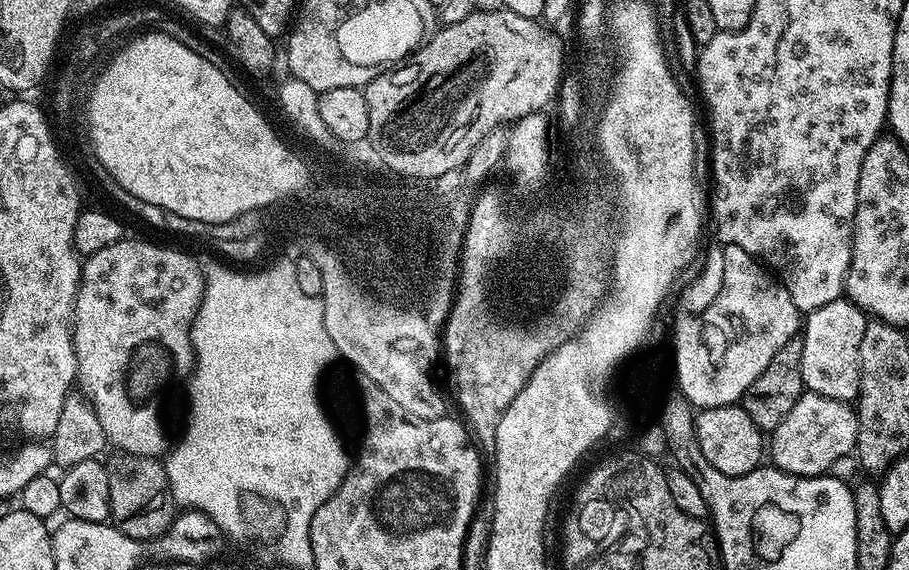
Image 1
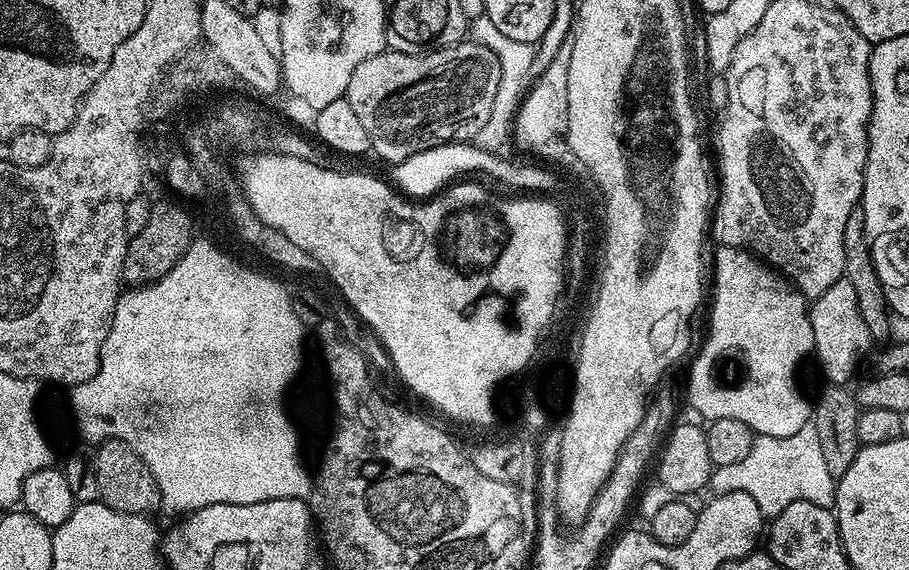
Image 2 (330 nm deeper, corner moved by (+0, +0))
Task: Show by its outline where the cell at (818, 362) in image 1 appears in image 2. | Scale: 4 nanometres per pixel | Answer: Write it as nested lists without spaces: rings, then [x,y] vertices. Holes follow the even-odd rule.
[[[841,278],[826,290],[818,299],[811,301],[808,309],[810,326],[814,330],[814,357],[820,363],[829,385],[844,386],[856,372],[860,359],[868,352],[868,344],[873,343],[870,330],[866,330],[866,322],[862,322],[862,314],[858,310],[858,298],[854,295],[854,286],[850,286],[847,278]]]

